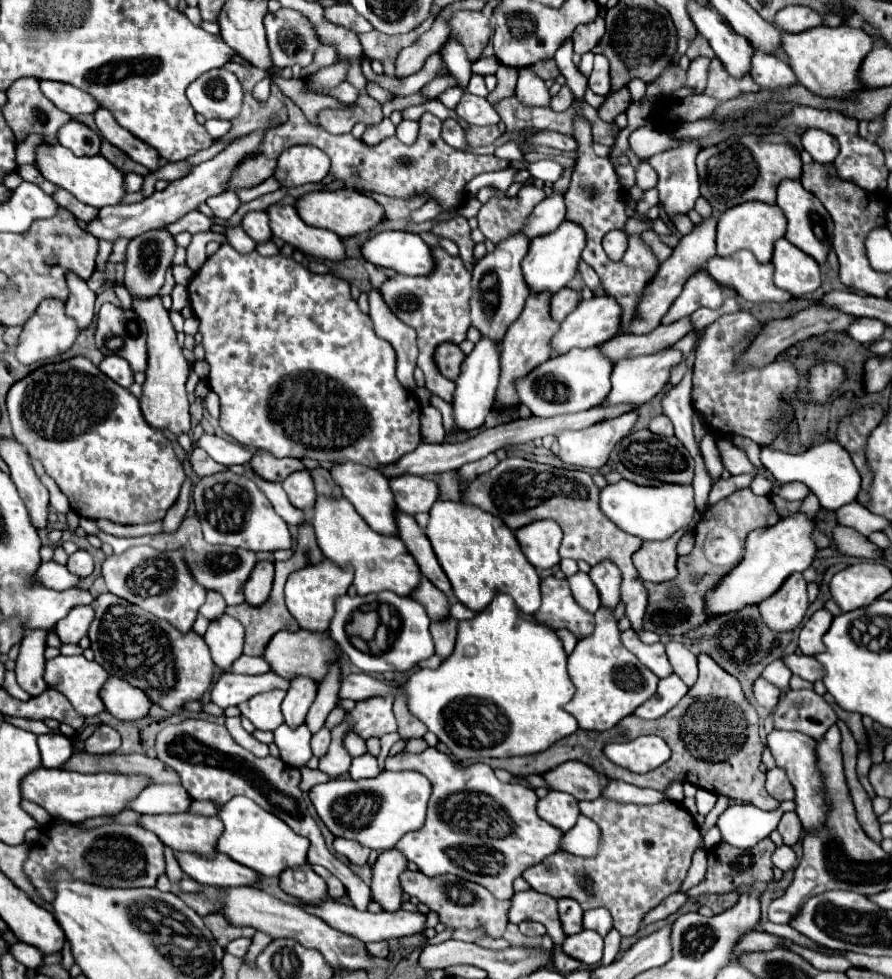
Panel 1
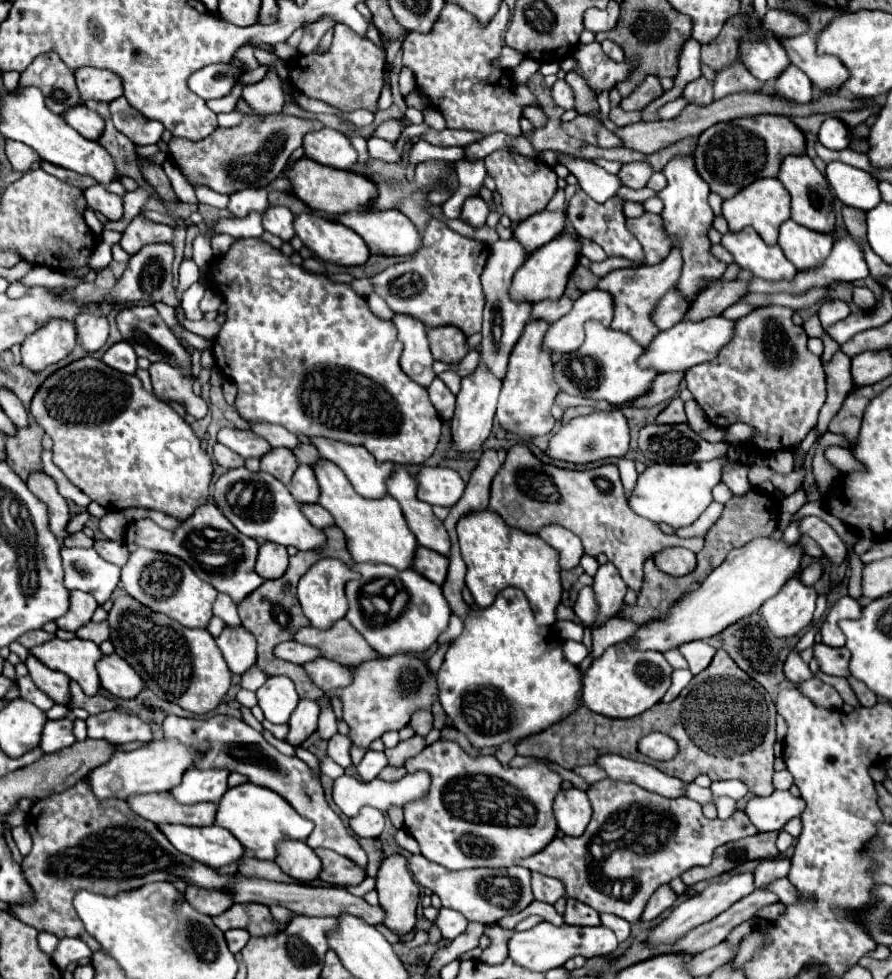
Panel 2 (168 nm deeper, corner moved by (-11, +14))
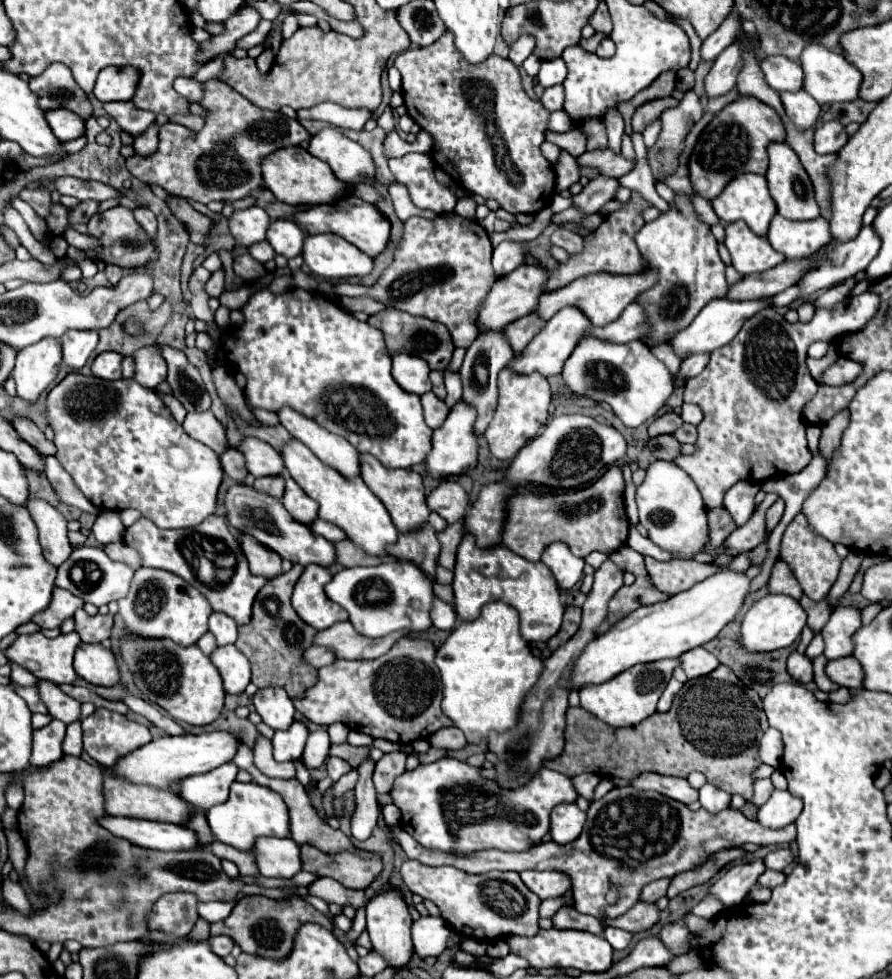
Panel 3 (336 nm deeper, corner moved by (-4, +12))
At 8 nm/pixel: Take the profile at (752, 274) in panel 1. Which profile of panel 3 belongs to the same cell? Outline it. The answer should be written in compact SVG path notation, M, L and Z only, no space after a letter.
M744 220L726 224L726 248L732 256L732 266L742 274L764 272L786 260L782 252L776 252L766 236L754 234Z

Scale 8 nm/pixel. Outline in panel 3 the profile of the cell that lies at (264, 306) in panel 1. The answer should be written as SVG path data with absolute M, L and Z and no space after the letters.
M268 288L256 292L248 304L242 308L242 314L244 314L244 324L240 330L236 330L226 342L224 342L224 354L226 354L226 360L232 362L236 366L238 372L242 372L246 376L246 396L248 396L248 402L250 406L254 408L264 408L264 410L270 410L270 412L278 412L282 406L292 406L294 410L298 410L300 414L304 416L310 416L314 418L320 426L326 426L330 432L338 434L338 436L344 436L348 442L352 442L352 446L358 450L358 452L368 452L372 454L374 458L378 458L384 466L390 466L390 468L412 468L414 464L420 464L424 462L426 454L430 452L430 446L432 446L432 428L426 426L424 422L424 416L422 416L422 406L420 406L420 398L416 394L406 394L406 390L402 392L400 386L394 382L392 374L390 374L390 368L392 368L392 358L390 354L386 354L386 344L382 342L382 334L380 330L372 328L370 324L366 322L358 322L350 312L346 312L344 308L340 308L338 304L334 304L332 300L324 298L323 295L317 292L306 292L306 290L300 290L300 288L292 288L284 294L270 294Z

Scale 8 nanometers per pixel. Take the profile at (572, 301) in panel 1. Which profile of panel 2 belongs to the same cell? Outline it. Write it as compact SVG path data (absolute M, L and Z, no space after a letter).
M563 294L561 300L543 300L543 302L537 302L533 304L533 314L531 318L535 320L545 320L549 324L557 322L561 316L565 316L569 310L573 308L573 300Z

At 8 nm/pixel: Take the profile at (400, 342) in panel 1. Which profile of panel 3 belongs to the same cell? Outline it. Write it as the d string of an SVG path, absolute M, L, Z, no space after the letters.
M396 354L392 358L392 376L398 382L398 386L410 394L426 394L432 390L432 382L428 378L430 368L420 358L414 358L410 354Z

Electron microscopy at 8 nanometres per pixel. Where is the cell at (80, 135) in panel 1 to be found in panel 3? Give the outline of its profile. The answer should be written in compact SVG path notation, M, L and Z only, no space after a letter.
M58 108L58 110L46 110L44 118L46 118L48 126L52 128L54 136L60 142L68 142L68 140L80 138L86 132L84 120L80 116L76 116L74 112L70 112L70 110L62 110L62 108Z

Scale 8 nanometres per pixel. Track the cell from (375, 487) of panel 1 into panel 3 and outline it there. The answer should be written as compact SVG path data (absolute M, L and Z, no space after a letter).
M282 406L276 412L280 424L302 444L306 444L324 464L336 468L346 478L354 478L360 474L360 460L358 450L346 442L346 438L332 434L316 420L306 418L304 414L296 412L290 406Z

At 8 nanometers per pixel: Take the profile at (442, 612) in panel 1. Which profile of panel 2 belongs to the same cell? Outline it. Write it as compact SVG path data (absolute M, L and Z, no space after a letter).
M419 546L417 552L415 552L415 560L413 560L413 570L419 572L421 576L425 576L427 580L431 580L433 584L439 584L443 586L445 578L447 578L447 558L429 550L429 548L423 548Z

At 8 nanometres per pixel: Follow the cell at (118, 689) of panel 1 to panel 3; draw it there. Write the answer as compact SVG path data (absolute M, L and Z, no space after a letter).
M80 642L74 654L74 670L94 686L114 686L120 680L114 654L102 644Z

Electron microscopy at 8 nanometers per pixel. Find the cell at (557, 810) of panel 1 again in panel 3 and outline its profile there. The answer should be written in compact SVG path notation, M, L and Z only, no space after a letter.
M560 804L552 810L550 822L552 840L564 846L580 836L582 826L586 822L586 812L582 812L576 804Z

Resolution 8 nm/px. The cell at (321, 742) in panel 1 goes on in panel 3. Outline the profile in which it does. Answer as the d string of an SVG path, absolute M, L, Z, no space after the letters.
M328 758L328 762L326 762L326 768L328 768L328 776L336 782L340 776L344 776L344 774L348 774L352 768L350 768L350 764L348 762L344 762L342 758Z

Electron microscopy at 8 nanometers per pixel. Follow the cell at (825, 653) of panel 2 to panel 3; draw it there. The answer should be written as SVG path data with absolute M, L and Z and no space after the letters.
M846 656L846 658L840 658L840 660L830 660L828 666L826 666L826 672L828 672L830 680L836 682L838 686L844 686L848 690L862 688L864 672L862 672L860 662L852 656Z

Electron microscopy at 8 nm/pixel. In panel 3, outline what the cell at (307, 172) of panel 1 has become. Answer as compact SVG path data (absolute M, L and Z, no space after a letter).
M324 128L322 132L318 132L312 140L310 140L310 146L308 146L308 152L320 160L324 160L334 176L346 184L356 184L356 182L364 182L366 178L370 178L372 182L376 180L376 166L372 162L372 154L370 150L366 150L364 146L356 144L354 140L346 138L338 128Z

